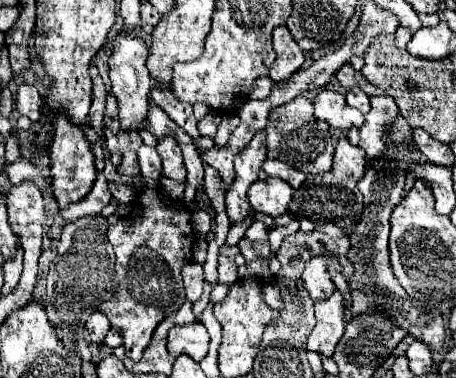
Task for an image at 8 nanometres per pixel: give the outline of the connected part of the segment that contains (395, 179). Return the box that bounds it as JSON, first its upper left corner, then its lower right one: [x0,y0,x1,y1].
[347,115,425,341]

